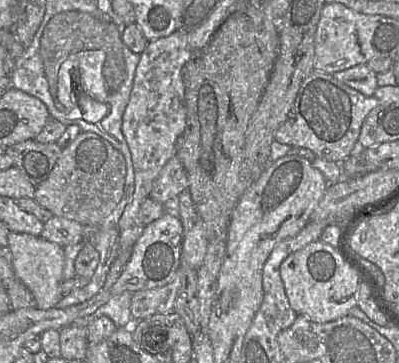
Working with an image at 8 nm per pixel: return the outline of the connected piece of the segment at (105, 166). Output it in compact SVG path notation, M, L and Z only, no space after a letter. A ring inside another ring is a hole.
M80 132L75 140L62 149L47 179L36 186L35 201L54 216L76 221L81 225L100 224L123 196L126 163L123 155L110 142L93 132Z

